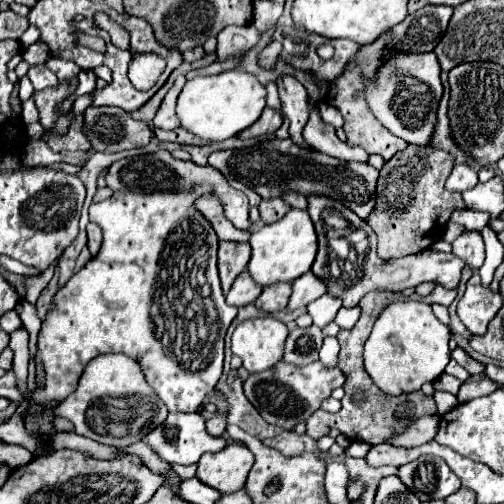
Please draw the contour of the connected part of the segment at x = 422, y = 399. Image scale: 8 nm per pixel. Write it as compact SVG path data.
M372 290L368 292L362 300L360 300L360 320L356 322L356 326L352 330L340 330L336 334L338 342L340 342L340 354L338 354L338 368L346 374L346 382L344 382L344 398L342 398L342 408L340 412L334 414L324 412L321 408L318 412L310 415L310 420L306 423L306 434L314 440L318 440L318 436L328 436L328 428L338 428L344 436L352 436L356 440L364 440L368 444L382 444L386 438L394 436L396 432L402 432L406 428L406 424L410 424L412 420L420 418L422 414L436 414L436 404L432 396L426 396L424 392L410 392L410 394L400 394L400 396L390 396L384 394L380 388L374 386L372 378L368 376L368 372L364 370L364 358L362 358L362 350L364 350L364 342L370 336L372 324L374 320L382 314L382 310L396 302L402 300L402 294L394 294L388 290Z

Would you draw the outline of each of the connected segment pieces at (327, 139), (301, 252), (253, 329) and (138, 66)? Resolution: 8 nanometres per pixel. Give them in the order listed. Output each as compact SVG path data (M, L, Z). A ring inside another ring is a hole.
M312 104L312 116L304 128L304 140L318 152L324 152L328 156L334 156L338 160L346 162L368 162L368 152L362 146L348 146L346 142L340 142L334 128L330 124L324 124L318 116L316 104Z
M292 208L278 222L254 230L250 236L250 246L252 258L248 262L248 272L258 284L270 286L276 282L294 282L298 276L308 272L316 258L318 238L308 212Z
M272 316L242 320L242 322L236 326L234 334L232 334L232 352L242 358L242 366L244 366L250 374L254 374L254 372L264 372L264 370L272 368L272 364L276 364L276 362L282 360L286 336L288 336L286 324L282 324L280 320L276 320L276 318L272 318Z
M132 52L128 78L136 90L150 90L166 68L166 60L154 52Z

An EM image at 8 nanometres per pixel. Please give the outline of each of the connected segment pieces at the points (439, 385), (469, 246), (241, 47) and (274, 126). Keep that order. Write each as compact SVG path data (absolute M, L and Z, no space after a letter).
M442 374L436 382L434 382L434 388L436 390L446 390L446 392L450 392L450 394L458 394L458 388L460 388L460 380L458 378L454 378L454 376L448 376L448 374Z
M464 232L452 242L452 254L462 258L472 270L478 270L484 262L484 240L480 232Z
M226 26L218 34L218 60L226 60L230 54L252 50L260 40L260 32L252 26Z
M264 108L264 116L260 116L260 120L256 120L256 124L252 124L252 128L246 128L244 132L240 132L238 138L260 138L266 134L274 134L278 128L282 126L282 114L272 110L272 108Z

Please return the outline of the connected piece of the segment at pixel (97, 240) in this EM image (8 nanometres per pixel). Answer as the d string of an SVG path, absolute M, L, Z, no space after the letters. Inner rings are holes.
M88 224L88 250L90 250L90 254L92 256L96 256L98 254L98 250L100 250L100 244L102 244L102 232L100 232L100 228L96 226L96 224Z

